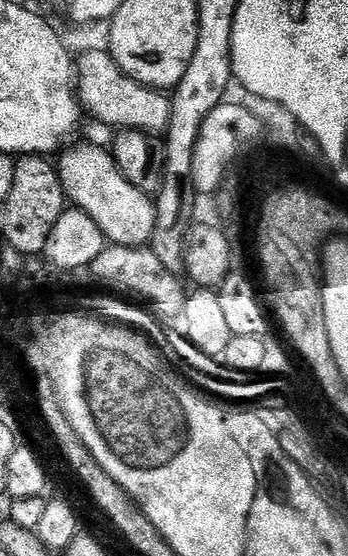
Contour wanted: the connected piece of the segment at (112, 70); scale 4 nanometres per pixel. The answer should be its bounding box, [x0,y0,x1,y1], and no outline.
[76,50,171,133]

